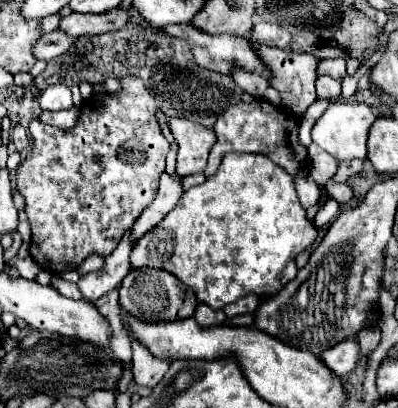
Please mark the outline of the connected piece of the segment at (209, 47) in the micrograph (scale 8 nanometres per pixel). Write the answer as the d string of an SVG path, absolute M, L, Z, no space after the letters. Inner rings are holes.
M189 23L175 25L175 27L165 27L163 31L187 41L187 45L191 47L191 53L195 57L195 65L199 65L201 69L209 69L209 71L215 71L215 73L221 73L221 75L229 75L229 73L233 73L235 67L239 67L239 69L243 69L247 73L259 73L263 79L271 81L271 69L257 55L253 43L249 39L245 39L245 37L233 37L233 35L211 37L211 35L203 35L203 33L195 31L195 27L191 27Z

